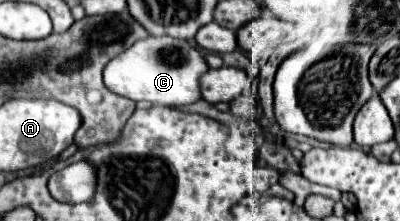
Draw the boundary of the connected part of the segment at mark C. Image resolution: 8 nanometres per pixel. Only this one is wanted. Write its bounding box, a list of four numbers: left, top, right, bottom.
[104,36,210,106]

